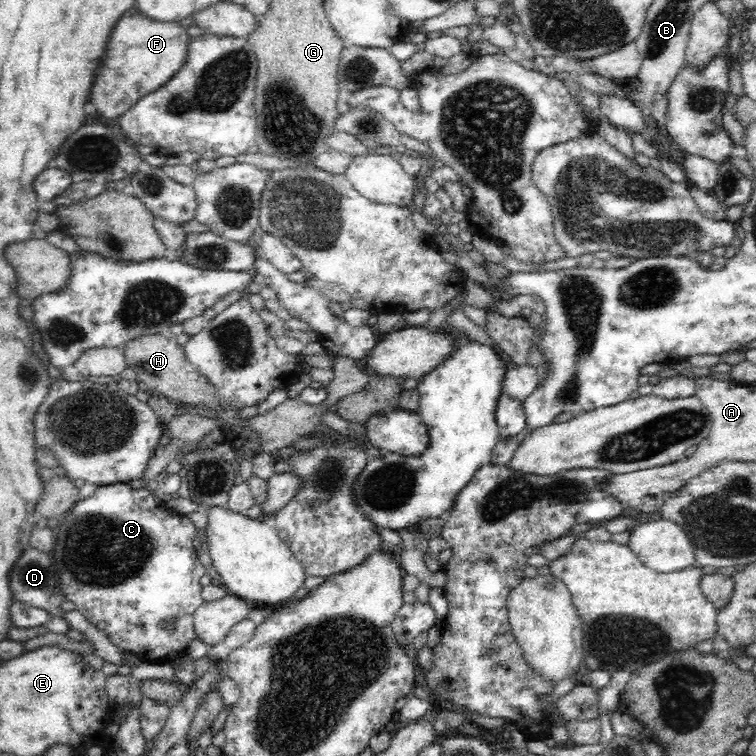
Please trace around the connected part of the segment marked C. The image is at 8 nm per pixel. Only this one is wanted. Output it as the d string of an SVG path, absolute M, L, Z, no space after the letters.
M116 483L110 485L101 485L96 489L92 496L80 499L64 518L60 519L58 524L60 528L56 530L56 542L51 552L53 555L54 566L58 570L59 582L58 591L65 595L66 600L72 600L74 603L74 613L84 615L88 621L95 624L96 628L103 630L112 644L121 652L145 652L149 662L154 660L170 660L184 654L188 644L194 640L195 628L193 623L194 611L205 603L201 590L203 588L200 578L206 574L206 566L200 562L196 554L196 526L188 515L180 516L180 513L168 510L163 503L160 503L156 496L147 490L132 490L128 483Z

